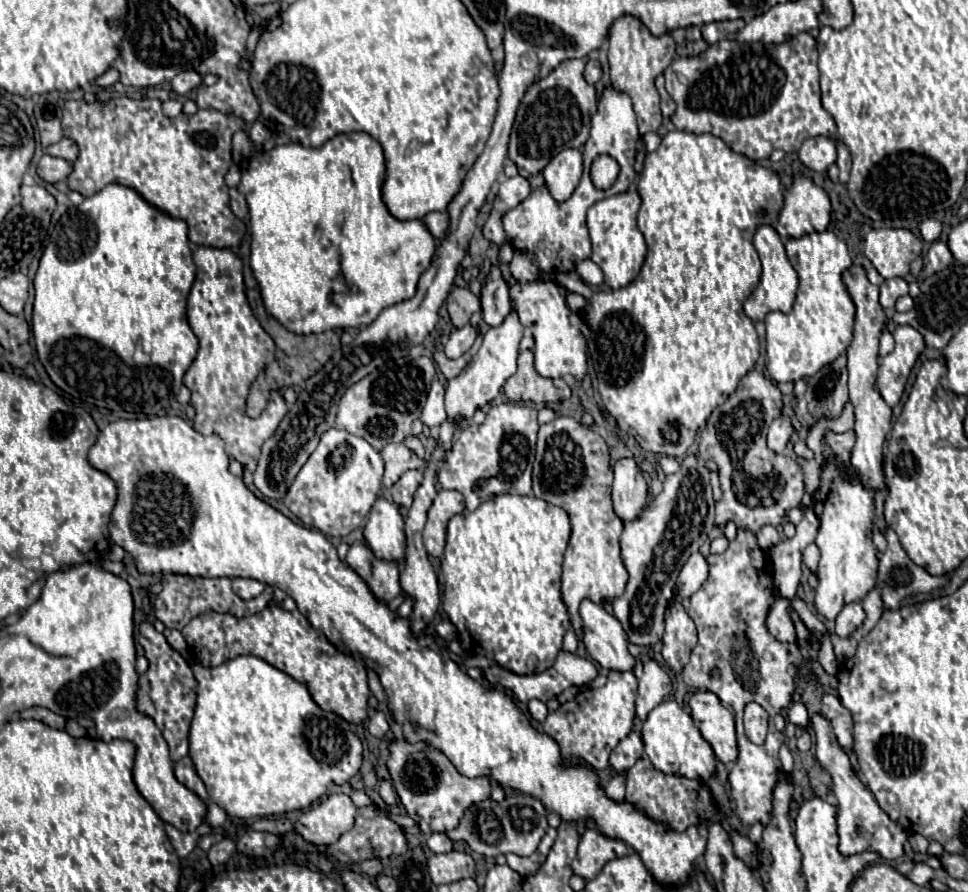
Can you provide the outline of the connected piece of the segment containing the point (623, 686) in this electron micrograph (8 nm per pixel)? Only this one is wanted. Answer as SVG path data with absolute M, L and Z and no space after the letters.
M610 672L606 686L584 688L574 700L562 704L556 712L552 712L544 720L542 730L560 744L564 760L582 758L596 770L608 768L610 752L622 738L630 734L634 726L637 688L637 679L632 672Z

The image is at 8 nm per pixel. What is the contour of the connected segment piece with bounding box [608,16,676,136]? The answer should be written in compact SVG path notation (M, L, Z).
M622 16L610 28L608 44L610 44L608 62L610 62L612 88L620 90L632 98L640 136L644 136L648 132L656 132L658 126L662 124L662 114L660 114L660 96L654 88L654 80L658 74L662 74L666 70L666 66L676 56L676 46L674 46L672 36L666 34L666 36L656 38L648 32L648 28L640 20L632 18L632 16Z

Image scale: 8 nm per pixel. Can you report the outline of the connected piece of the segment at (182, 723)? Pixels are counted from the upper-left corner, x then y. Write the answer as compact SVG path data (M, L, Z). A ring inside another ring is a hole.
M144 620L138 628L138 642L144 648L144 656L148 658L150 666L146 674L138 678L136 708L138 712L150 716L162 730L162 736L170 746L170 756L176 762L188 754L188 734L196 706L196 680L186 660L170 648L166 638L160 632L156 632L148 620Z

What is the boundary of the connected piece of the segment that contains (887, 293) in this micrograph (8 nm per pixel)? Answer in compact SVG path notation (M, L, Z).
M894 278L894 280L886 280L880 290L882 290L880 292L882 308L894 308L896 300L900 296L906 296L908 294L908 284L902 278Z

